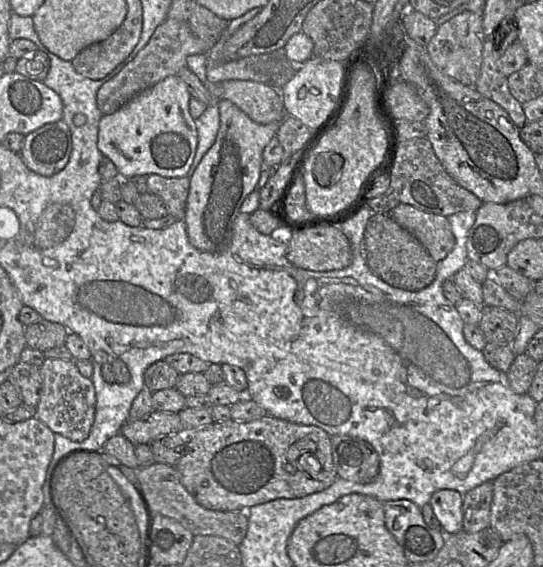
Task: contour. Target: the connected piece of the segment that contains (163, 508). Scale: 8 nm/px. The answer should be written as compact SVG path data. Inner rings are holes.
M154 463L149 467L139 468L134 476L153 516L162 515L174 519L194 536L219 536L236 545L239 545L246 536L248 529L247 511L214 511L204 508L183 486L175 466Z

